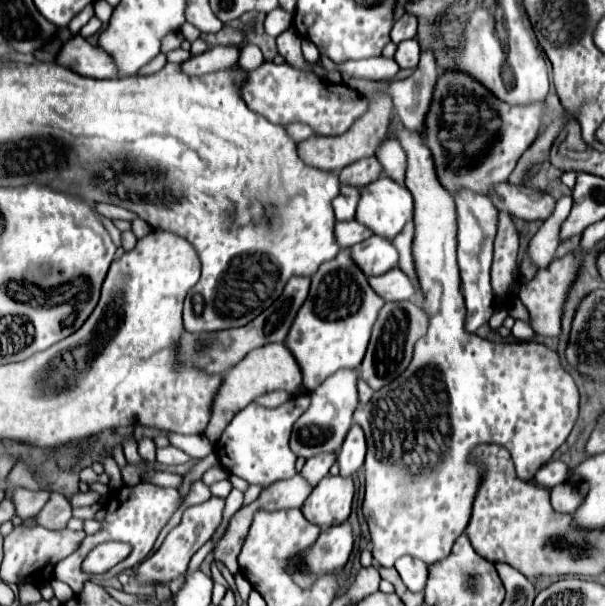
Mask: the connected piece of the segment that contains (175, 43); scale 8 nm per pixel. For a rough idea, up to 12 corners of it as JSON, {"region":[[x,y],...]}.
{"region":[[167,33],[161,41],[161,53],[183,43],[183,33]]}

